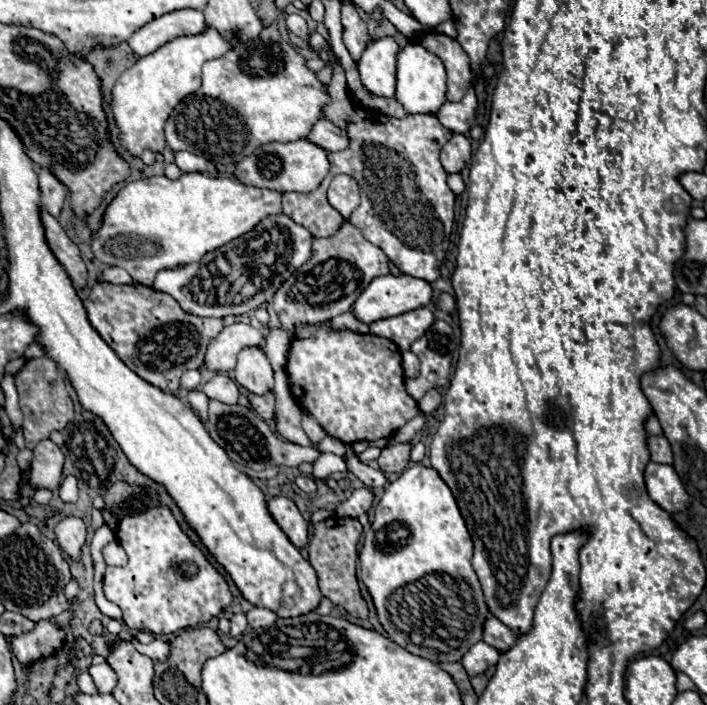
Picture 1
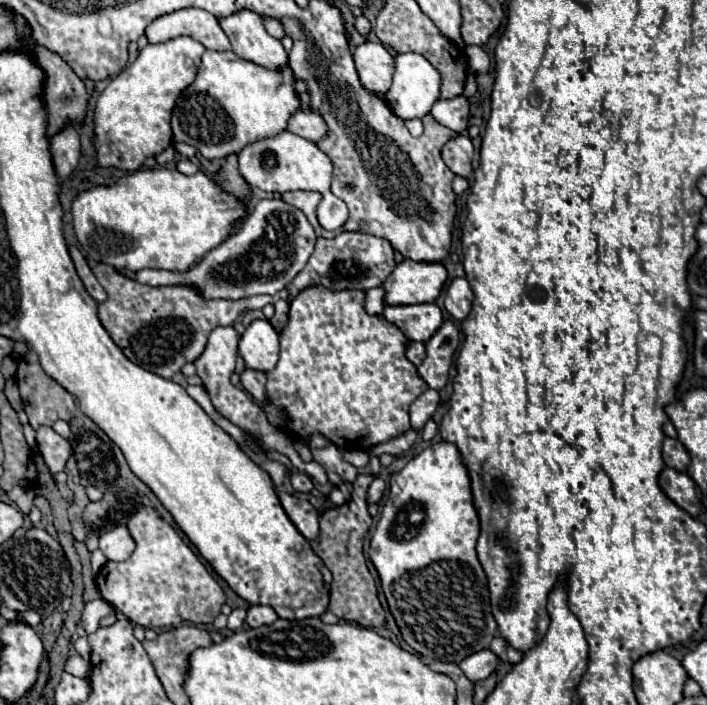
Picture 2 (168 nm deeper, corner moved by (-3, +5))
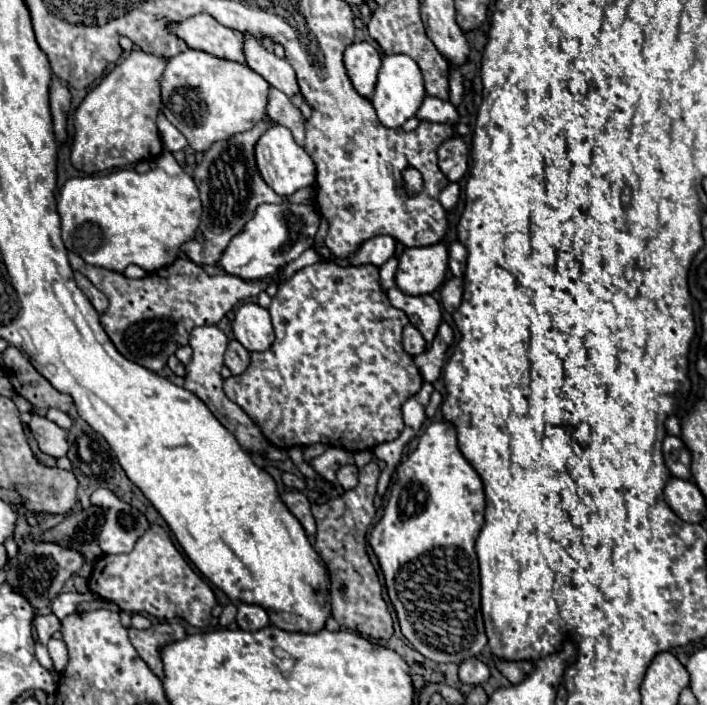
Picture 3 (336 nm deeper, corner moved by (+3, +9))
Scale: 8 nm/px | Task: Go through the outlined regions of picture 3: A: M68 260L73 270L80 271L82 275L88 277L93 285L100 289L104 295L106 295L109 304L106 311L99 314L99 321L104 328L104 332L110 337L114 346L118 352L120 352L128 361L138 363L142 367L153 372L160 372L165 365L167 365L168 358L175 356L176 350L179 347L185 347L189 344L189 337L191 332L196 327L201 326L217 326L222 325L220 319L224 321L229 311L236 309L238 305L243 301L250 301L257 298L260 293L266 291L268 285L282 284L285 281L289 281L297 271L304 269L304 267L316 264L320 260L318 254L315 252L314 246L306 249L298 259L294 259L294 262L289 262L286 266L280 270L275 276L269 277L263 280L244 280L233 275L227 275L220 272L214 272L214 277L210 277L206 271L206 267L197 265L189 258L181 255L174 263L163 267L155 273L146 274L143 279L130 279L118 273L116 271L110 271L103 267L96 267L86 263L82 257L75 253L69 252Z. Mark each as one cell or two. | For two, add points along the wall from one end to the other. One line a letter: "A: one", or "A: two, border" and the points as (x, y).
A: one

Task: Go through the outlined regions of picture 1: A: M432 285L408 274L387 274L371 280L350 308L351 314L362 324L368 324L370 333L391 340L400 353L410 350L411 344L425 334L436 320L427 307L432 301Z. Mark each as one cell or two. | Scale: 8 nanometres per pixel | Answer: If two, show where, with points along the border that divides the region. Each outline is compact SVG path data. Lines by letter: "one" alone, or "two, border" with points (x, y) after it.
A: two, border (426, 307), (422, 305), (398, 315), (377, 319), (369, 325)

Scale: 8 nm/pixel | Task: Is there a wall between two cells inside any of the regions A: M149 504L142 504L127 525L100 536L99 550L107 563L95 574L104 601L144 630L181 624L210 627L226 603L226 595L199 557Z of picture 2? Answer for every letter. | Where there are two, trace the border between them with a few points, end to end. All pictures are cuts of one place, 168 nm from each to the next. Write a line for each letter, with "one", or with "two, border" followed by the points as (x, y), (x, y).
A: two, border (127, 525), (129, 534), (135, 543), (135, 549), (125, 560), (107, 560)

